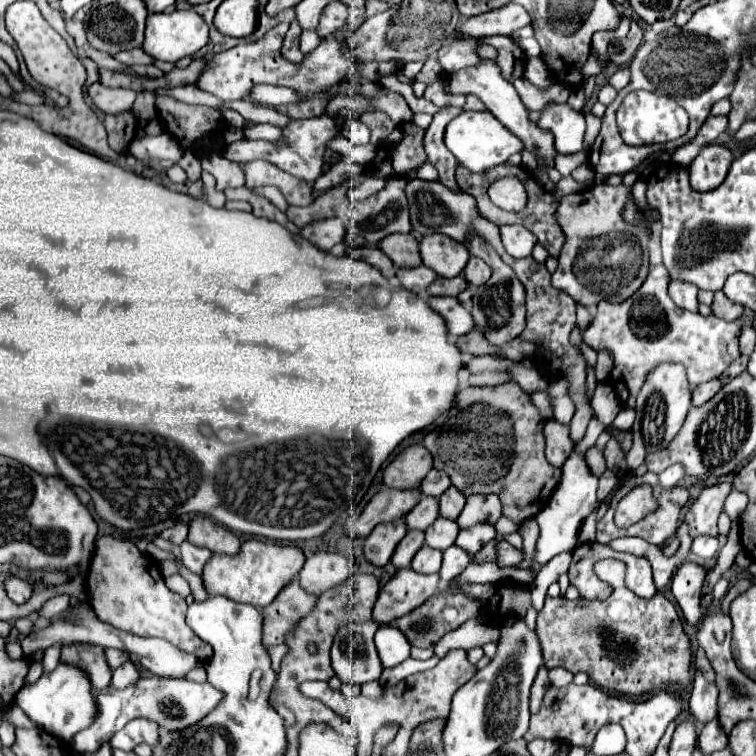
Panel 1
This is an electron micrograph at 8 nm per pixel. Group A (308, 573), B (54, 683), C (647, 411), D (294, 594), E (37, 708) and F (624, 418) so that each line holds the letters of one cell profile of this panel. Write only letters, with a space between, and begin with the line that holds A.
A
B E
C
D
F

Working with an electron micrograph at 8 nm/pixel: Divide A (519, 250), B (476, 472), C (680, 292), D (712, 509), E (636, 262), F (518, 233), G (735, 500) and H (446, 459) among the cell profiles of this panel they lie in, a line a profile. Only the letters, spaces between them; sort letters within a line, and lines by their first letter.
A F
B H
C
D
E
G

